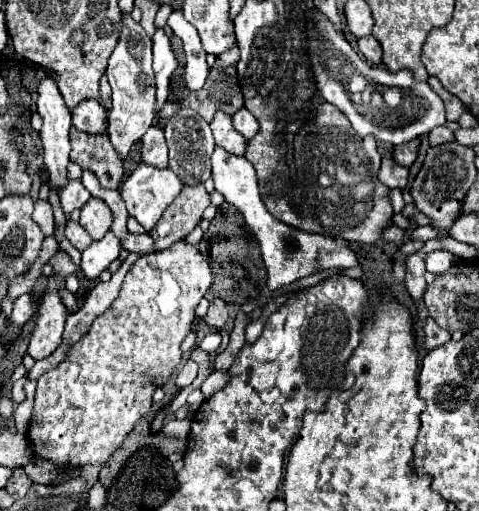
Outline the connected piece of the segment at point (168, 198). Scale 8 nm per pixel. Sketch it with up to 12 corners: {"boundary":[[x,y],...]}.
{"boundary":[[141,163],[121,185],[129,215],[151,231],[183,183]]}

